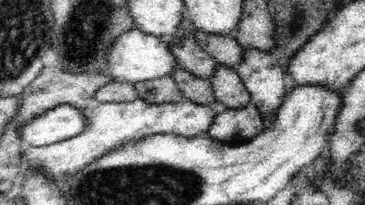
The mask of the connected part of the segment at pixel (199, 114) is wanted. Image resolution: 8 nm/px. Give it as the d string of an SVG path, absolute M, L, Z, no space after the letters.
M184 96L175 101L165 101L165 103L153 103L141 97L130 101L101 102L101 105L97 105L95 109L85 109L90 119L89 125L75 137L43 147L31 146L22 151L21 167L26 162L29 164L33 161L43 162L48 168L48 173L51 173L57 182L63 183L69 177L74 177L83 166L89 165L99 154L105 153L106 150L121 142L145 137L146 134L175 133L183 134L185 137L197 137L198 134L207 132L217 117L210 107L211 104L196 103Z

